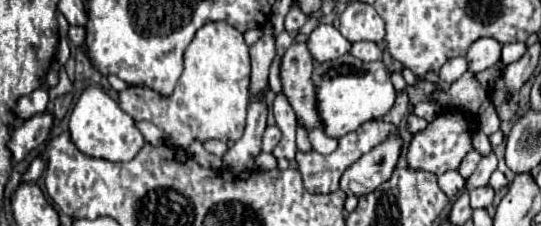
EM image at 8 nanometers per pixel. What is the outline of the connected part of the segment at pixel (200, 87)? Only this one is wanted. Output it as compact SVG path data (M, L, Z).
M208 22L198 30L184 54L184 74L174 94L160 100L150 88L130 86L120 92L120 106L136 122L148 120L164 130L180 148L188 148L196 138L200 142L216 138L236 142L242 138L246 110L250 104L250 58L244 36L226 22Z

